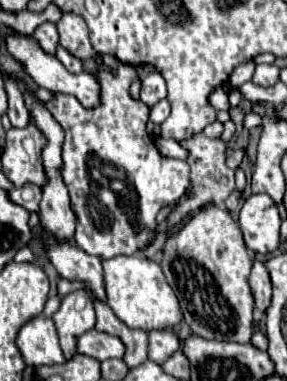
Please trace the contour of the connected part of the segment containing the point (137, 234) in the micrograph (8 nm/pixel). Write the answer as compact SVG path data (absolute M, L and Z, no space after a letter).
M120 63L116 74L99 68L93 76L99 82L97 108L85 108L75 96L67 94L55 94L53 100L43 104L65 130L61 176L71 196L71 208L77 216L77 246L99 258L113 258L119 254L129 256L147 246L153 238L157 212L185 194L189 188L189 166L185 160L161 156L155 148L153 138L145 130L149 120L149 106L141 104L141 100L135 100L129 94L131 78L135 78L135 70L131 66Z

